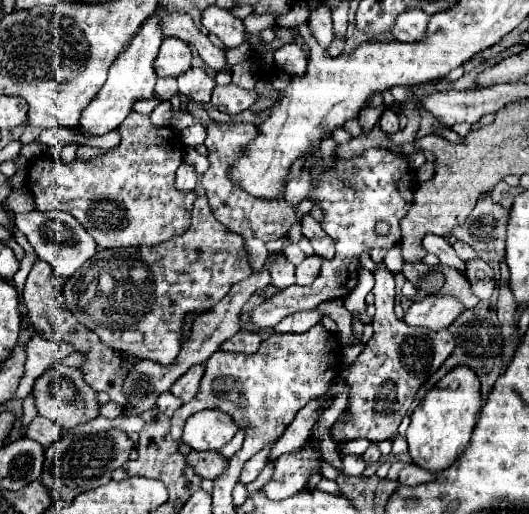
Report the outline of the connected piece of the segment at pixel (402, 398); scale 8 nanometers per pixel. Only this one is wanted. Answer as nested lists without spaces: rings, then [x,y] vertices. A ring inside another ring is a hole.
[[[376,263],[374,269],[374,297],[376,297],[376,315],[374,315],[374,335],[364,345],[364,351],[352,365],[342,369],[342,377],[348,385],[348,407],[344,411],[344,421],[336,421],[330,429],[330,435],[336,445],[364,437],[370,441],[394,439],[402,417],[408,413],[408,407],[414,401],[418,387],[446,361],[454,351],[454,337],[446,329],[410,329],[402,319],[394,315],[394,275],[382,263]]]

